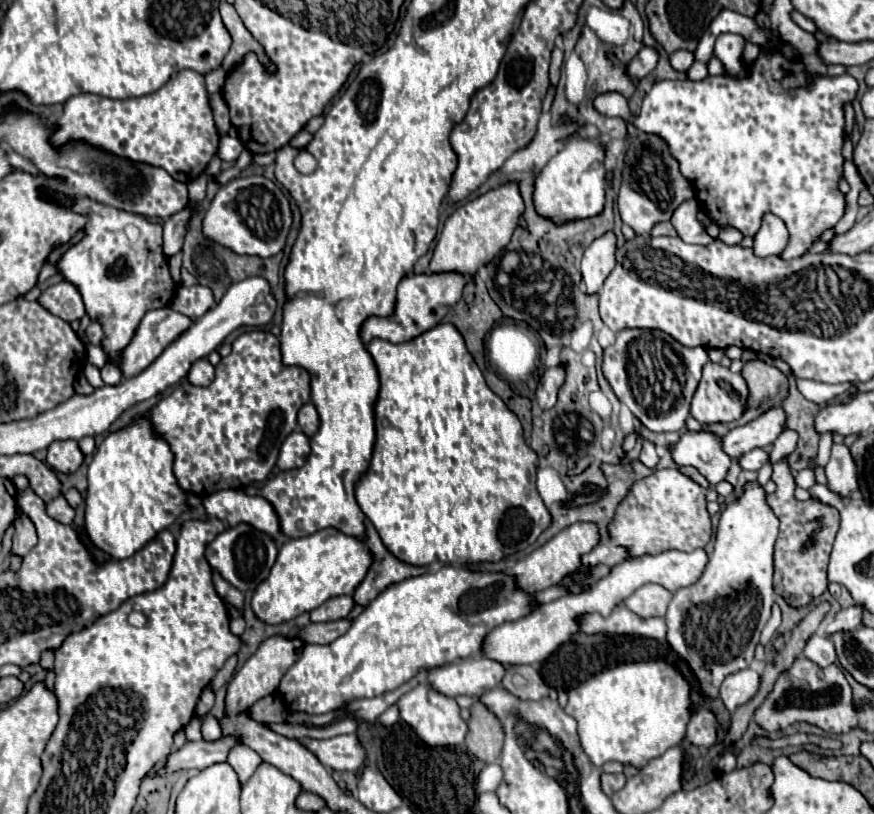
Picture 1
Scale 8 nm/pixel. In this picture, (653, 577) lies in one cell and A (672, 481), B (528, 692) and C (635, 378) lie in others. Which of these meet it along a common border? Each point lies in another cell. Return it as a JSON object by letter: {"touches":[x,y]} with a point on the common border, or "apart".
{"A":{"touches":[667,549]},"B":{"touches":[522,664]},"C":"apart"}

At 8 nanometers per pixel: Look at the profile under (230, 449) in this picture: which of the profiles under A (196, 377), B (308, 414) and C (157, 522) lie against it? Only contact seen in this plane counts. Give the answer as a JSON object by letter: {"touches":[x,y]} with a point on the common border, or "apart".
{"A":{"touches":[205,385]},"B":{"touches":[298,412]},"C":{"touches":[172,455]}}

